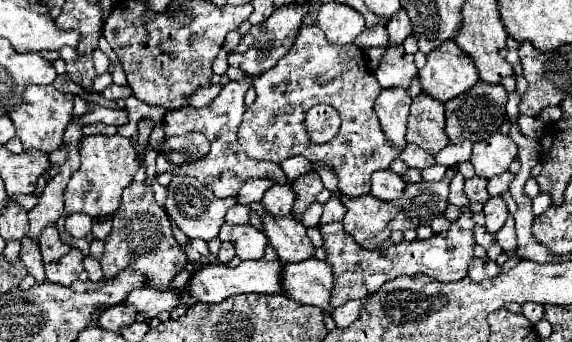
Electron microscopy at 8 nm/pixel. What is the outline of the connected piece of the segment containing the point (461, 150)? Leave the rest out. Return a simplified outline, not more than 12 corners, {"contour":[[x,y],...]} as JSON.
{"contour":[[477,82],[445,104],[451,146],[435,164],[467,162],[507,120],[507,90]]}

